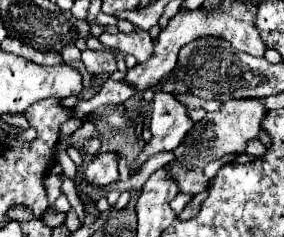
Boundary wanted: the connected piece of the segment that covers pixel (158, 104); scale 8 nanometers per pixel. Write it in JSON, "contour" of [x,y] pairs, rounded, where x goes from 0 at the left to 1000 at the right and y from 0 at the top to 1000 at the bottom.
{"contour":[[[556,380],[542,397],[535,447],[542,447],[535,523],[528,523],[535,582],[528,599],[514,599],[500,641],[458,684],[458,717],[486,717],[535,650],[613,633],[613,616],[627,616],[648,591],[655,557],[669,549],[655,515],[655,447],[613,422],[606,397]]]}

